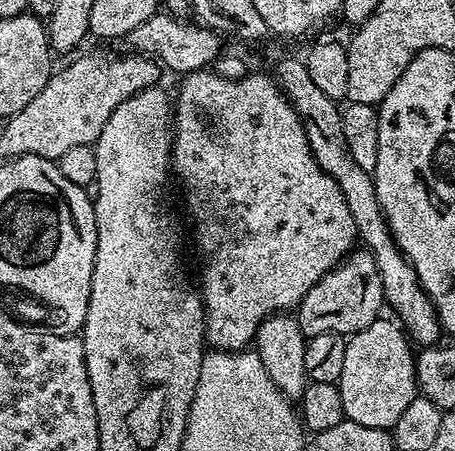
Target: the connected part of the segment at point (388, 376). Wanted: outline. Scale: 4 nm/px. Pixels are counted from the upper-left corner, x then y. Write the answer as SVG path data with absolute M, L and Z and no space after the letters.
M387 318L375 319L369 327L348 339L338 384L345 419L358 425L370 425L370 429L391 429L410 406L410 401L418 397L413 344L399 322Z

